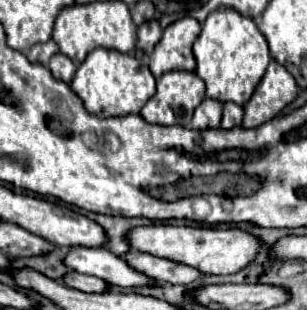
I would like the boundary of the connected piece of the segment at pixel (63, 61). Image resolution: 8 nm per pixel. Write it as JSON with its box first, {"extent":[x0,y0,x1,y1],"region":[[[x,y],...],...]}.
{"extent":[49,54,75,84],"region":[[[55,54],[49,62],[49,70],[57,80],[63,80],[69,84],[75,74],[75,64],[65,54]]]}

